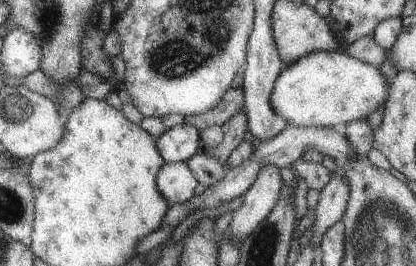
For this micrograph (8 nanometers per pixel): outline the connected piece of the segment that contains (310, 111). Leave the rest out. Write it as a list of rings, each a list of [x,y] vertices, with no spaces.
[[[345,51],[312,52],[292,65],[285,66],[273,86],[271,95],[272,109],[282,115],[288,124],[308,128],[333,128],[358,119],[367,119],[370,113],[384,107],[388,101],[390,84],[378,67],[359,61]]]

